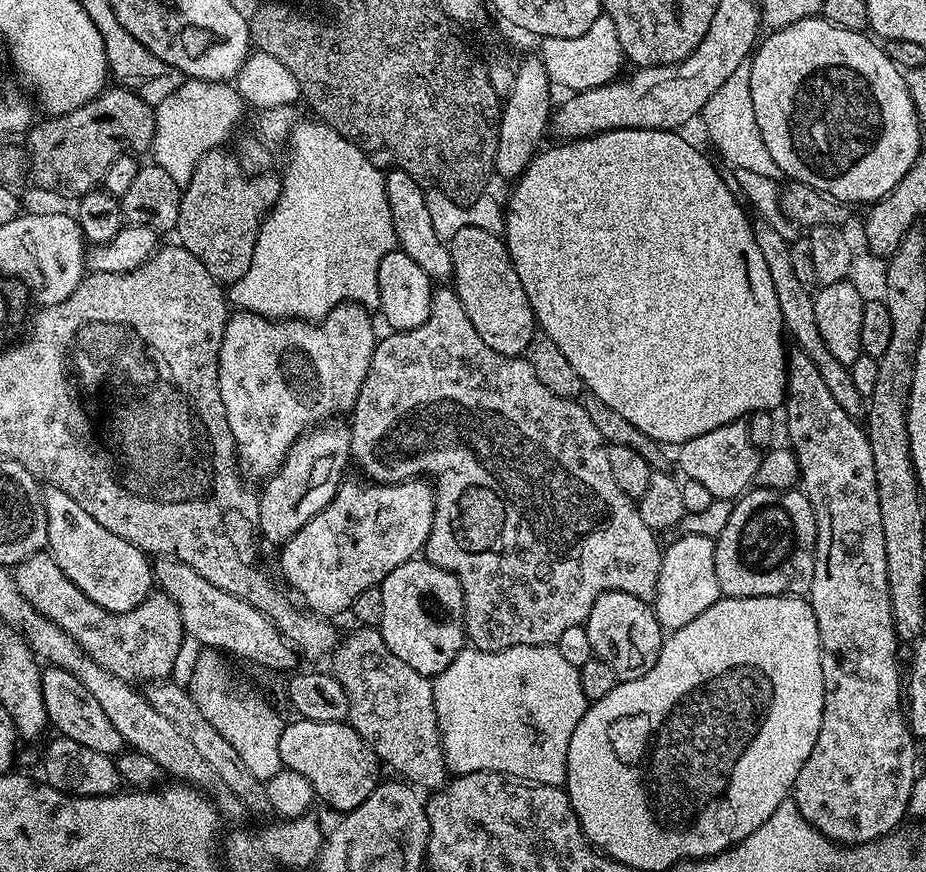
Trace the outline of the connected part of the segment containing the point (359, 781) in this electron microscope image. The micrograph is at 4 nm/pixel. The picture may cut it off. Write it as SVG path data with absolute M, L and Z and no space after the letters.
M293 719L293 724L285 723L281 730L281 736L278 738L278 754L280 755L282 765L289 772L302 774L306 782L310 782L315 799L324 804L329 804L334 811L339 814L352 812L381 783L382 765L377 760L374 750L367 744L361 736L352 729L352 725L347 722L314 722L313 720Z

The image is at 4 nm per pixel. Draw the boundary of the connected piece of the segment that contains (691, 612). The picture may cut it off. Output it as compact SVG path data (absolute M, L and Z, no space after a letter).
M680 534L677 537L677 540L669 548L663 549L658 570L654 611L661 629L664 630L675 630L686 626L686 622L694 622L694 618L698 618L698 614L710 610L710 606L714 606L714 602L721 599L722 596L716 573L716 541L705 536L687 534Z

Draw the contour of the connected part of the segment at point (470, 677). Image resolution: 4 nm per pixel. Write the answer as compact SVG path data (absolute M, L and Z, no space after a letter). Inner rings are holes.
M539 644L538 646L514 646L497 652L482 652L471 646L465 647L432 680L432 702L436 711L436 725L440 727L440 744L444 747L444 763L449 773L456 776L465 776L468 772L499 772L500 775L515 778L521 782L534 784L550 784L560 786L565 783L568 771L566 770L566 750L570 746L570 734L574 734L574 726L584 716L590 701L584 696L582 682L580 681L580 669L570 666L562 654L554 646Z

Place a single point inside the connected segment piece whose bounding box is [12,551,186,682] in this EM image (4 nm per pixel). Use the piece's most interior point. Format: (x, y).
(142, 644)

